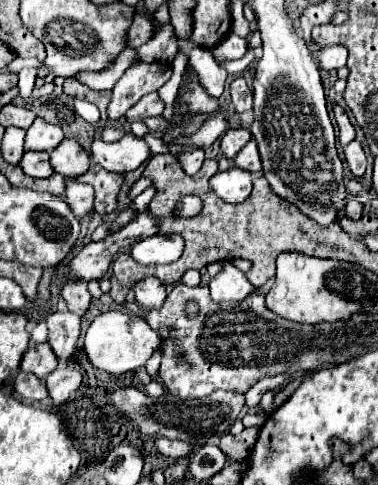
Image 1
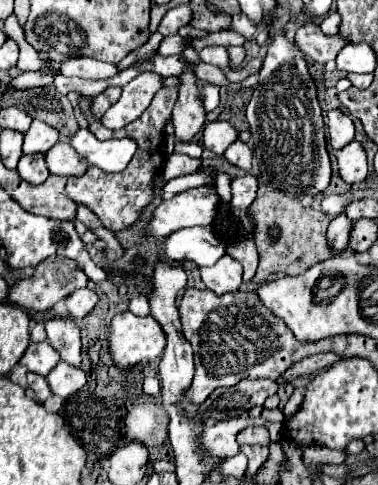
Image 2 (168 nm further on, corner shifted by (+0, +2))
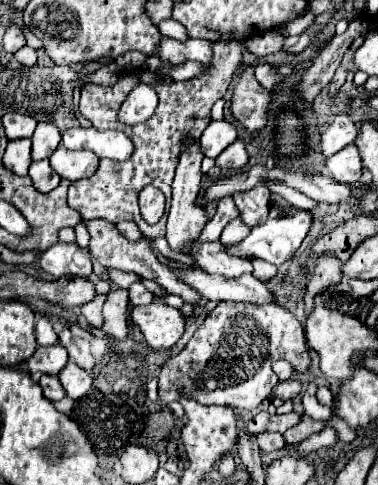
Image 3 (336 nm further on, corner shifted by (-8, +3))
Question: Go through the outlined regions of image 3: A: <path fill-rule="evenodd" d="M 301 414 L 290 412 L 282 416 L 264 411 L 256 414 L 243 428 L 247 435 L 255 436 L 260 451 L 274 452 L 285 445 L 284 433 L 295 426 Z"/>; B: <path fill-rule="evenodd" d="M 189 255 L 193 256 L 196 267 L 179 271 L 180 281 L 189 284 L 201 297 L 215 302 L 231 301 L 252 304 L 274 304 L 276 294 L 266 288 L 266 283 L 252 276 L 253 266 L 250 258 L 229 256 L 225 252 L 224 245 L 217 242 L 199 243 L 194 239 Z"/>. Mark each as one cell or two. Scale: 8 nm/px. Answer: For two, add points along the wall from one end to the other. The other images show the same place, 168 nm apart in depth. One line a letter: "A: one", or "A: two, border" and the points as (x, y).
A: two, border (283, 435), (278, 431), (264, 430), (255, 436)
B: two, border (196, 266), (208, 273), (224, 277), (233, 278), (243, 273), (251, 273)

